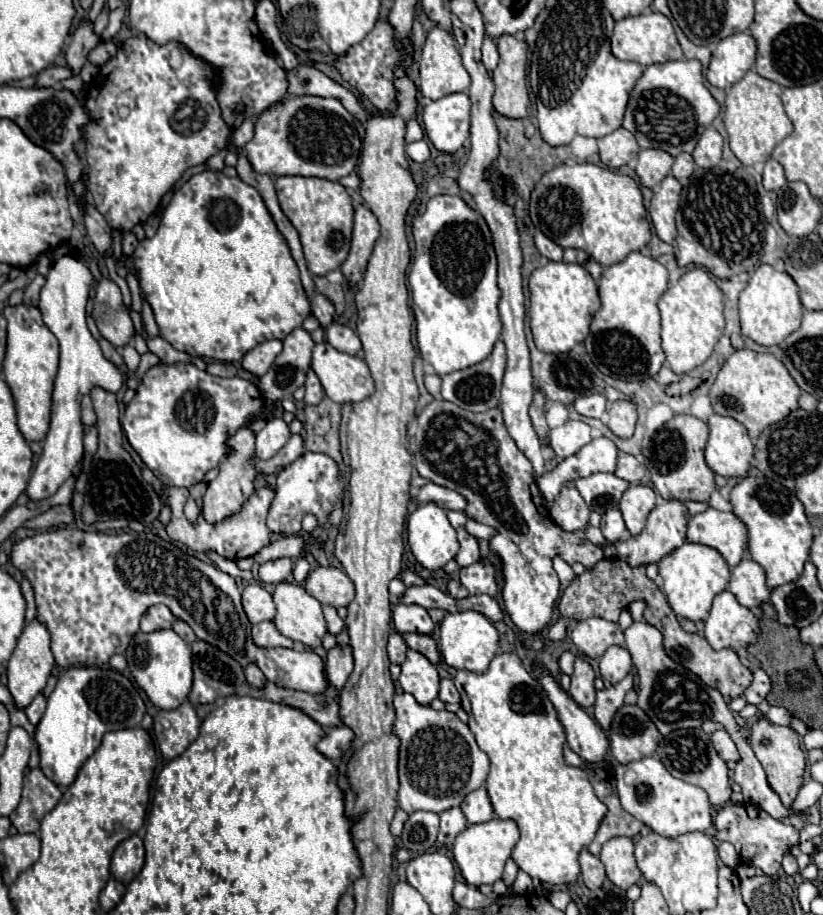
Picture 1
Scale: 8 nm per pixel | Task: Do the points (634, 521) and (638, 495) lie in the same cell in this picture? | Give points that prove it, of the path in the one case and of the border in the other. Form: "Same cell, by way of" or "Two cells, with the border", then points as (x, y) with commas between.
Same cell, by way of (630, 510)

